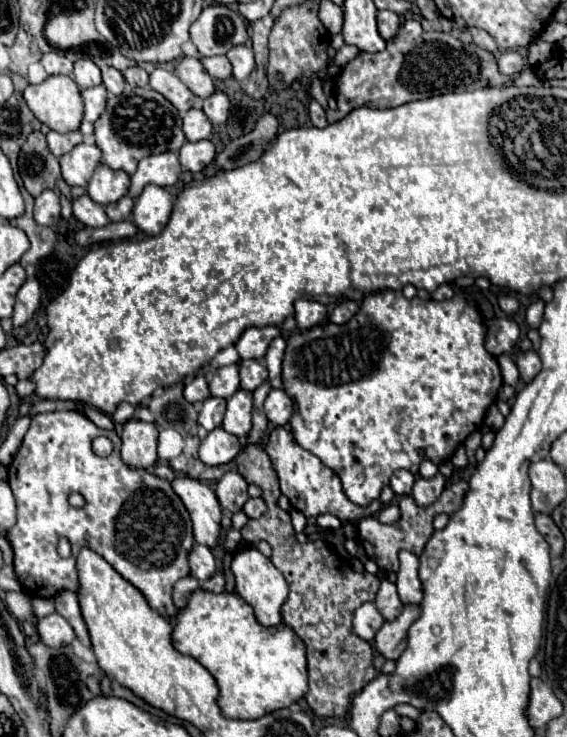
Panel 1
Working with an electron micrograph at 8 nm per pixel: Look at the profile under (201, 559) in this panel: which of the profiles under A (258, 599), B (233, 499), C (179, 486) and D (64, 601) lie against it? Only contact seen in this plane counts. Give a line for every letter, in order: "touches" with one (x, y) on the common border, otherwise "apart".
A: apart
B: apart
C: touches (203, 544)
D: apart

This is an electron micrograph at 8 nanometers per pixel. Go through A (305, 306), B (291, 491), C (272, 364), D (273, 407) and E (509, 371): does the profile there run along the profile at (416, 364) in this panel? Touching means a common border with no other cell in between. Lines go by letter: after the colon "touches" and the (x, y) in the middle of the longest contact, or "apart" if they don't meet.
A: touches (312, 327)
B: touches (330, 469)
C: touches (282, 362)
D: touches (293, 402)
E: touches (499, 370)

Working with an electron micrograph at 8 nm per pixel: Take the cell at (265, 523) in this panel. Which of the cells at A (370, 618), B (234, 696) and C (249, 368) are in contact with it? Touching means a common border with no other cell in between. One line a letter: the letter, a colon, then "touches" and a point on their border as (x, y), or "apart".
A: touches (352, 623)
B: touches (304, 653)
C: touches (260, 384)

